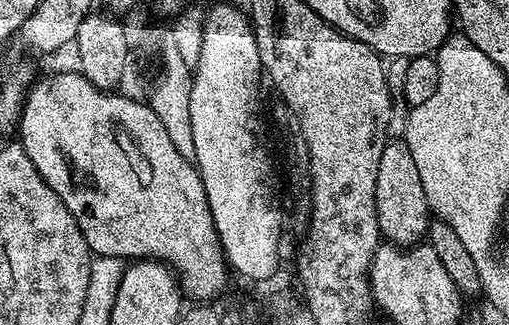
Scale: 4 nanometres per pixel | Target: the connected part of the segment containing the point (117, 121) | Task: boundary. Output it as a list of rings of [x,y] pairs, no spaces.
[[[79,72],[52,74],[49,78],[42,79],[41,82],[39,79],[29,90],[28,99],[24,102],[24,111],[18,127],[18,141],[24,147],[26,156],[30,156],[30,160],[34,160],[34,168],[38,168],[42,180],[46,180],[46,184],[50,184],[50,188],[54,188],[54,192],[62,200],[62,204],[66,204],[66,208],[70,208],[70,216],[74,216],[82,236],[86,236],[86,244],[92,249],[93,255],[162,262],[174,271],[181,291],[187,297],[189,294],[192,300],[212,300],[208,298],[218,297],[227,288],[230,267],[216,231],[210,204],[206,200],[206,188],[200,179],[200,171],[189,159],[182,156],[182,152],[178,152],[178,148],[174,148],[174,143],[171,142],[165,126],[158,121],[158,116],[154,116],[152,107],[148,105],[147,101],[140,99],[139,102],[136,98],[127,98],[126,95],[120,93],[94,88],[94,84],[90,84],[90,80],[86,80],[84,75]]]

